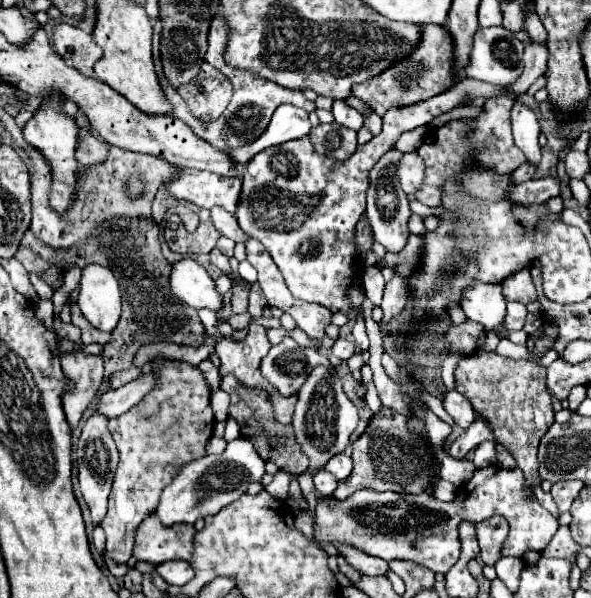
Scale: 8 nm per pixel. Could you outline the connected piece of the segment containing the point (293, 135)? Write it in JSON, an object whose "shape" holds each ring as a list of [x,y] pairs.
{"shape":[[[280,104],[274,114],[270,124],[266,126],[264,134],[260,138],[256,138],[254,142],[250,142],[248,146],[240,146],[240,148],[228,148],[228,156],[232,160],[234,166],[244,166],[248,164],[248,160],[252,160],[258,152],[270,148],[270,146],[278,146],[284,144],[288,140],[296,140],[302,138],[310,132],[310,120],[308,120],[308,112],[302,108],[296,108],[292,104]]]}

